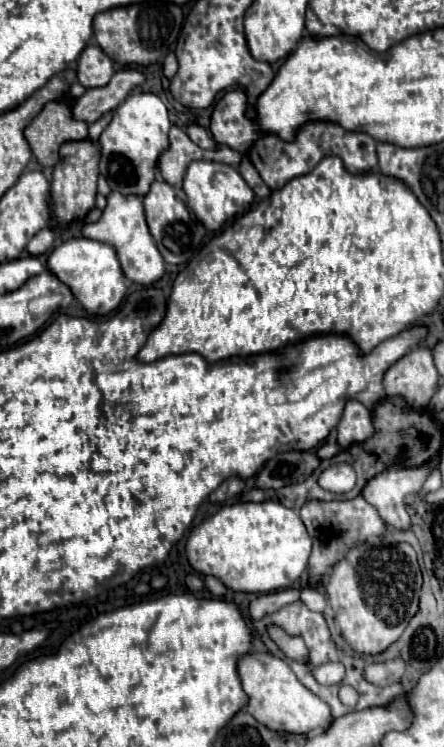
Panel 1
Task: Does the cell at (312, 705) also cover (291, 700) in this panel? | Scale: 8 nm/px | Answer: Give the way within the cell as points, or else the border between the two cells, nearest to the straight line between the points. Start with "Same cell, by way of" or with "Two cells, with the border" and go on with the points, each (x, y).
Same cell, by way of (302, 700)

